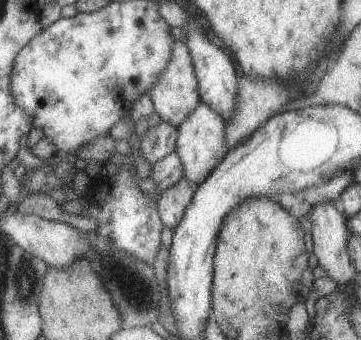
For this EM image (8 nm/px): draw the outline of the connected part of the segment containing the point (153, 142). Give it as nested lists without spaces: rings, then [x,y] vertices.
[[[159,122],[157,126],[149,128],[149,130],[141,130],[137,132],[139,144],[141,144],[141,156],[145,158],[145,162],[149,166],[157,164],[159,160],[163,160],[165,156],[173,154],[177,148],[177,128],[171,122]]]

